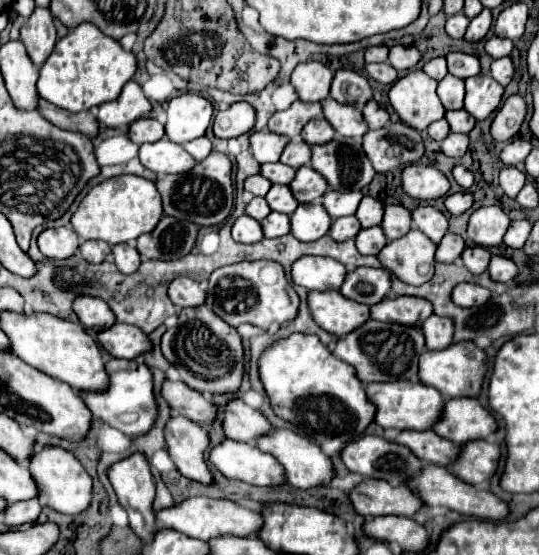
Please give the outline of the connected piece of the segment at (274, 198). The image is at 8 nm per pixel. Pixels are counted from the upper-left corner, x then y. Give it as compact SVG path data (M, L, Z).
M275 184L275 186L271 186L271 190L267 192L265 198L267 198L271 210L275 210L275 212L283 212L283 214L293 214L295 208L299 206L299 202L295 200L291 188L289 188L289 186L283 186L283 184Z

